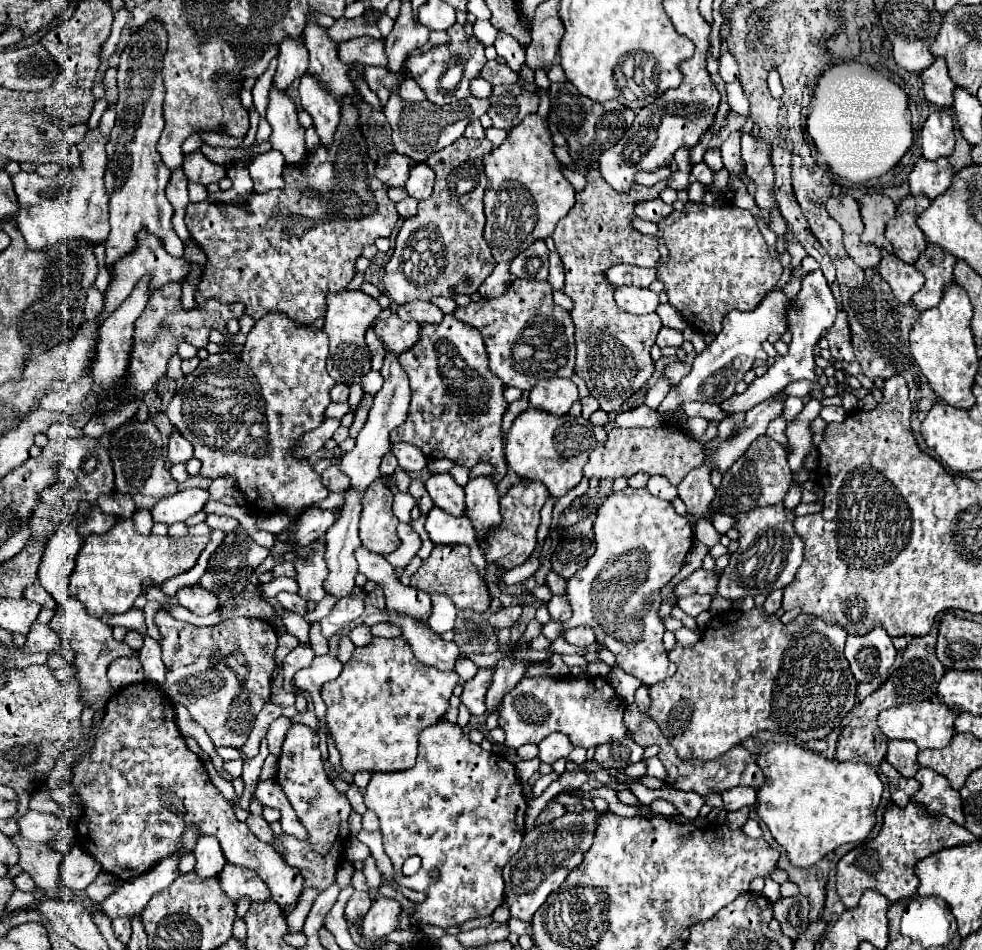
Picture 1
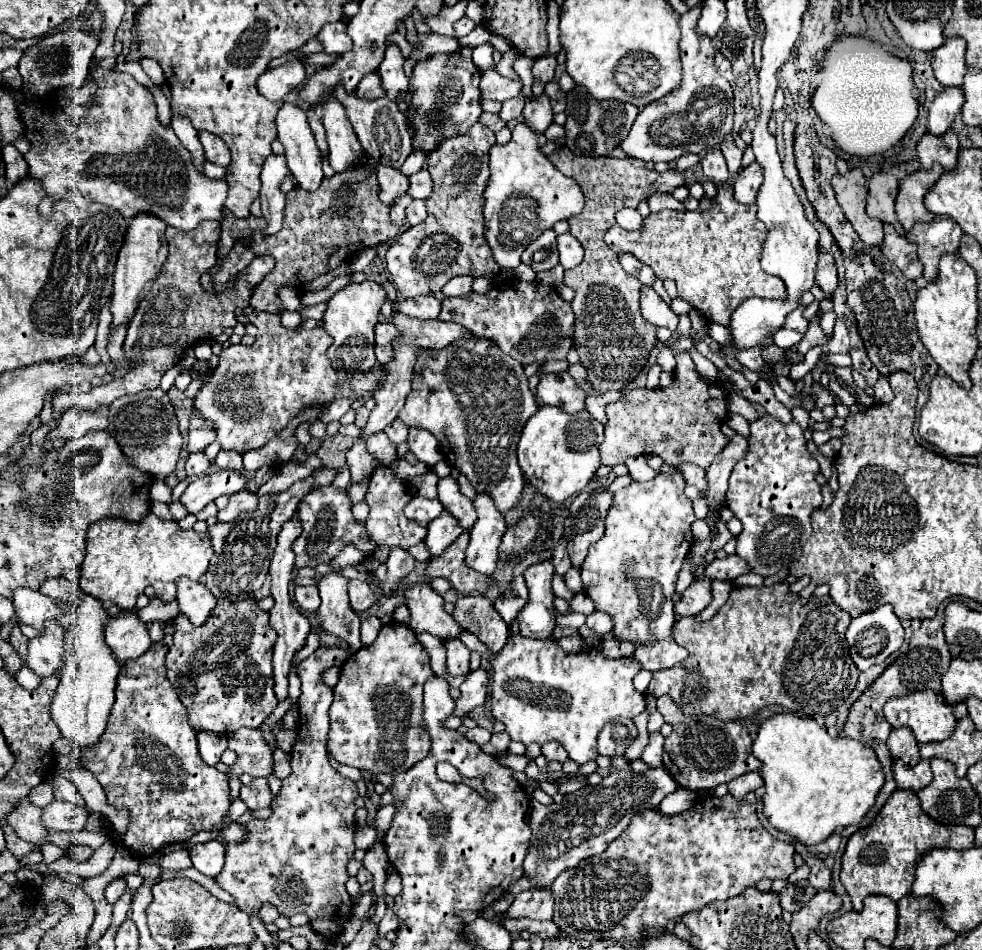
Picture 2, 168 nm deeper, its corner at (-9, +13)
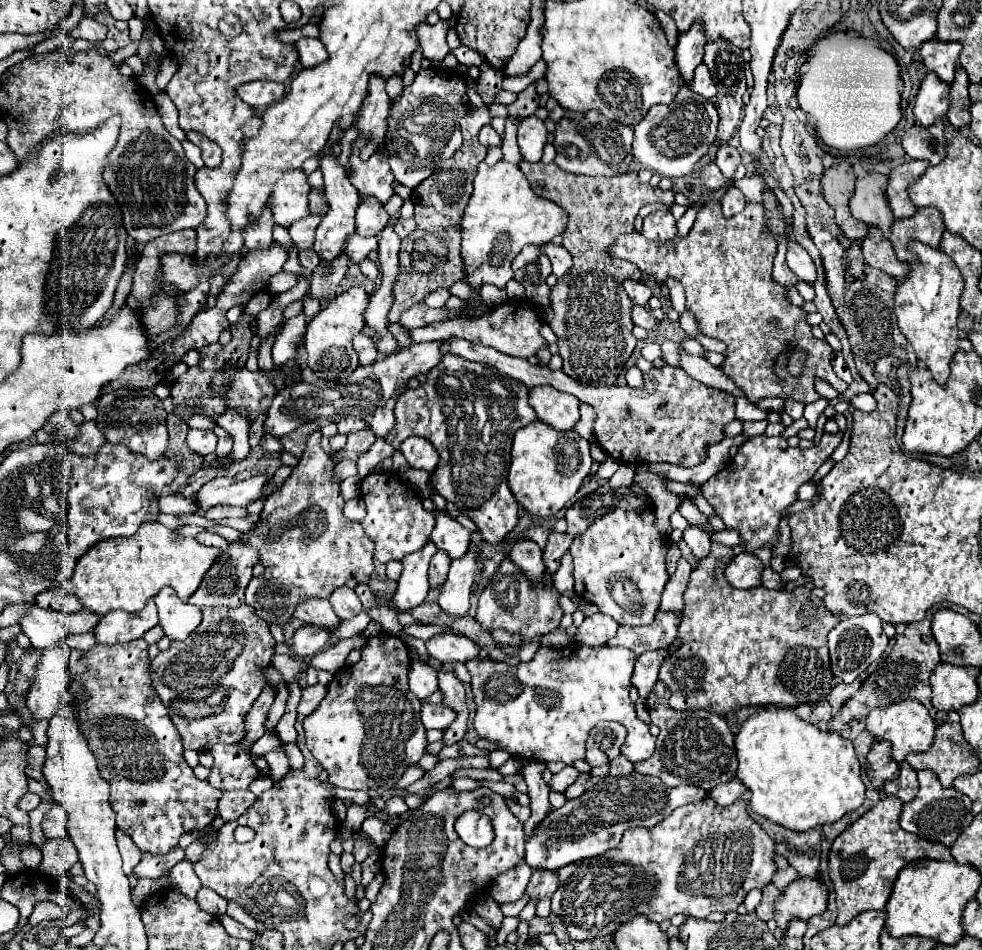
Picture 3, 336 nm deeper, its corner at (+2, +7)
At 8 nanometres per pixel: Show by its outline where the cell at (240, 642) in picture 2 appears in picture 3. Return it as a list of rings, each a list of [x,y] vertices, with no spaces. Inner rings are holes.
[[[241,604],[239,608],[203,608],[203,622],[189,638],[171,642],[171,648],[159,652],[151,660],[151,682],[157,690],[169,718],[181,734],[185,750],[205,752],[217,742],[235,744],[245,736],[245,714],[257,700],[265,686],[265,666],[271,664],[273,636],[269,624],[253,614],[253,608]]]

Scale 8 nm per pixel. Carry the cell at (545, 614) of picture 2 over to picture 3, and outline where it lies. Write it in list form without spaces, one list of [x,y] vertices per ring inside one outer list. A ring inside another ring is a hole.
[[[521,540],[513,546],[509,560],[517,564],[517,568],[537,586],[543,580],[545,564],[541,558],[541,548],[533,540]]]

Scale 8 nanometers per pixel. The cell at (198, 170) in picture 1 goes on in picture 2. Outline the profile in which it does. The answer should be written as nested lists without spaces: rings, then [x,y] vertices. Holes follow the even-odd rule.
[[[198,132],[198,138],[204,146],[204,152],[206,152],[206,160],[218,164],[218,166],[228,166],[230,164],[230,152],[228,152],[228,146],[218,138],[218,136],[212,136],[208,132]]]

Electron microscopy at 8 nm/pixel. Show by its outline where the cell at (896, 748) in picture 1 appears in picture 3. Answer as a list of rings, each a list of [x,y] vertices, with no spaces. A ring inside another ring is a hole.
[[[875,740],[869,754],[867,754],[867,776],[871,778],[875,788],[881,788],[885,780],[897,778],[899,762],[893,760],[893,752],[889,742]]]

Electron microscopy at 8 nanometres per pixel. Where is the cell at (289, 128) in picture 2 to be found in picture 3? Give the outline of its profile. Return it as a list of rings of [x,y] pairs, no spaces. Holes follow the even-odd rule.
[[[303,170],[287,172],[271,192],[267,206],[273,210],[273,218],[281,226],[291,226],[293,222],[305,218],[309,214],[307,194],[309,194],[307,174]]]

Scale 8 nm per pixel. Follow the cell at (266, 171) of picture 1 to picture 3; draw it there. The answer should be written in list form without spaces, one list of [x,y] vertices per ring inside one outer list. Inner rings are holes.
[[[263,208],[263,214],[249,222],[247,228],[243,230],[243,238],[245,238],[245,246],[249,250],[263,250],[263,248],[269,248],[273,244],[273,236],[271,236],[271,230],[273,230],[273,212],[269,208]]]

